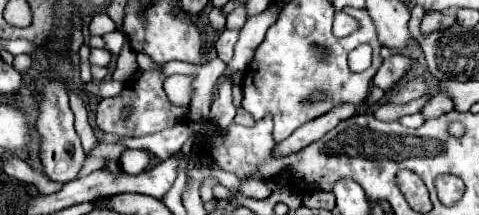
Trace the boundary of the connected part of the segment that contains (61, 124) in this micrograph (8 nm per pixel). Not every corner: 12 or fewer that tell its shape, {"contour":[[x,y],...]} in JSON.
{"contour":[[48,83],[36,129],[46,175],[76,179],[86,161],[62,83]]}

